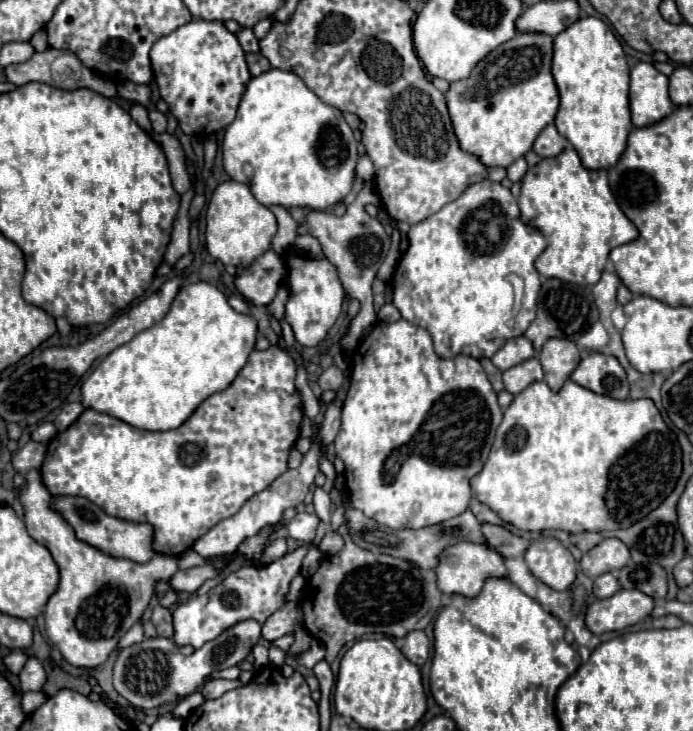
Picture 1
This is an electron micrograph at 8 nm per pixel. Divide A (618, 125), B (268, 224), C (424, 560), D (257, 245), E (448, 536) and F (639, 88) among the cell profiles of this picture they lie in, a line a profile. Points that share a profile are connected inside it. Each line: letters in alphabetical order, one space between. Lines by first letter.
A
B D
C E
F

